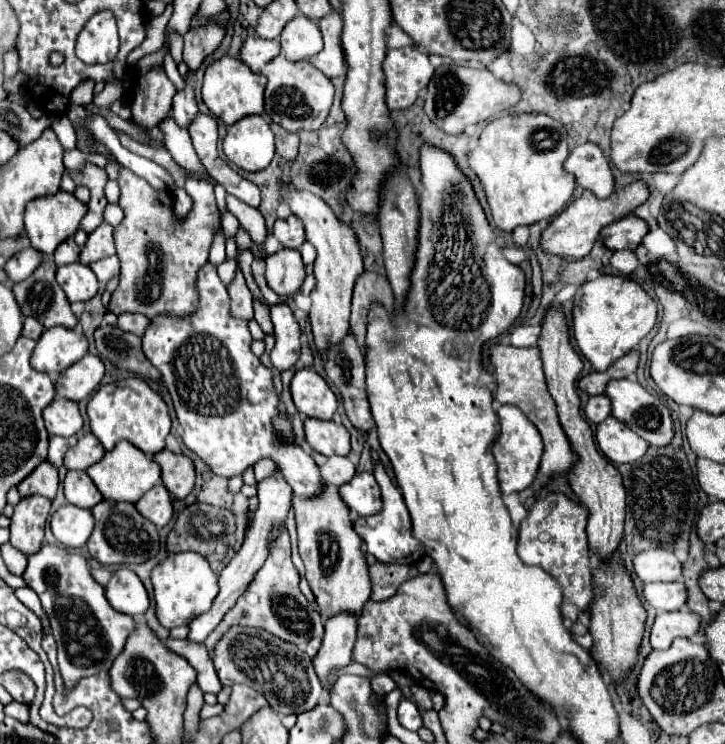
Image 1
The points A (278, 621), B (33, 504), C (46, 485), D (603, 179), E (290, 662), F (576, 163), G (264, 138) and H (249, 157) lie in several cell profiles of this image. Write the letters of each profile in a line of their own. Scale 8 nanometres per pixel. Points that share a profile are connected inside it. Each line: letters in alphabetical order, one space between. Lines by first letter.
A
B
C
D F
E
G H

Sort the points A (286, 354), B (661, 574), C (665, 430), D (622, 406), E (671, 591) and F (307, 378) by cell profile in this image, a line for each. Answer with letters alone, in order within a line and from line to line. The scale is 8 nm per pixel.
A
B
C D
E
F

